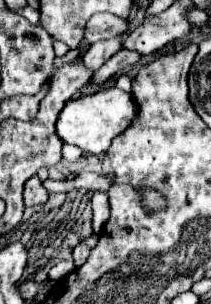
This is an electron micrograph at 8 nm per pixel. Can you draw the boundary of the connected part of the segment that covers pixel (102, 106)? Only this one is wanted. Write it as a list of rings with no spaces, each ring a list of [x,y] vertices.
[[[112,86],[108,90],[100,90],[96,94],[66,102],[66,106],[62,108],[56,120],[56,134],[58,138],[62,138],[62,142],[78,146],[86,154],[98,156],[104,154],[110,148],[110,142],[132,124],[136,110],[138,108],[132,94]]]

